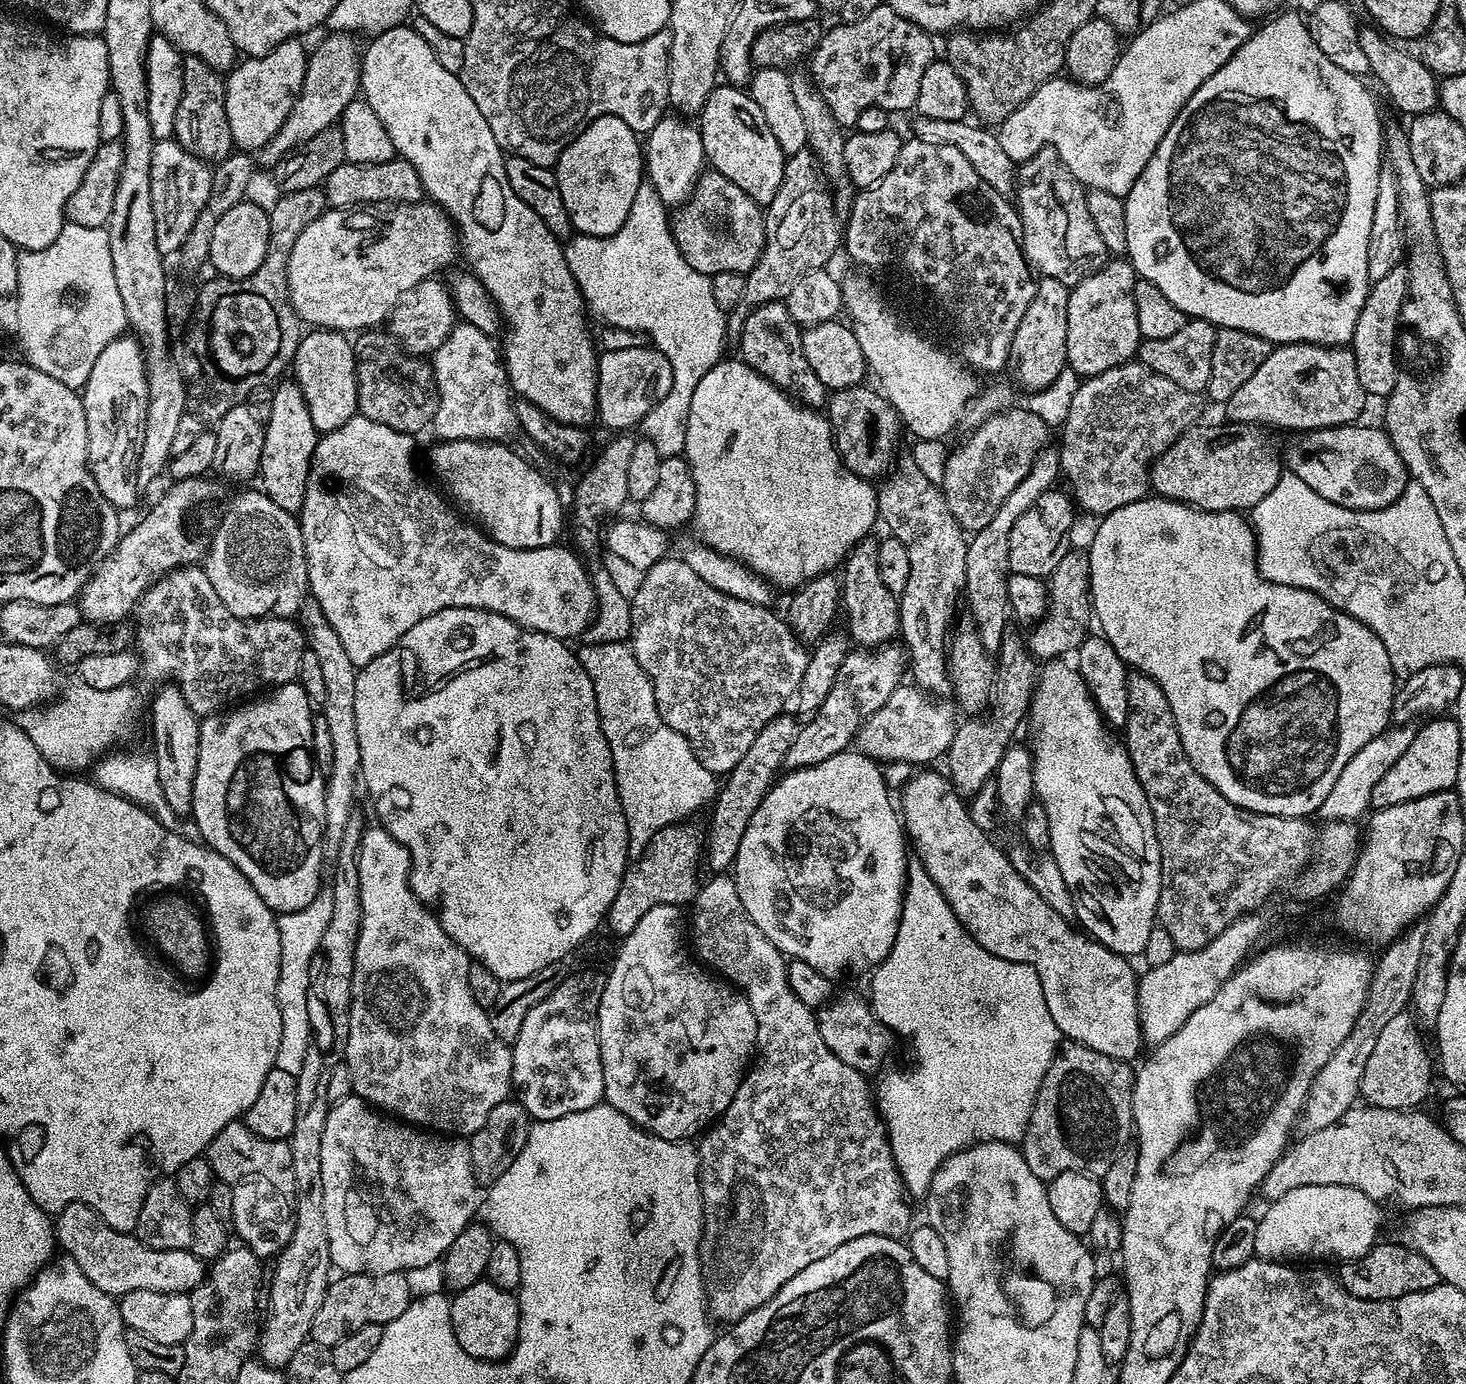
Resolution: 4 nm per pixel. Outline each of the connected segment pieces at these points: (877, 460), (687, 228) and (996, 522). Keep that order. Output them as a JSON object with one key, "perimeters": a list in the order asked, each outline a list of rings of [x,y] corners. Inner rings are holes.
{"perimeters":[[[[856,384],[852,388],[835,389],[827,397],[826,415],[832,423],[832,435],[842,463],[864,480],[876,482],[887,477],[897,463],[896,447],[900,444],[902,421],[892,409],[892,403],[875,387],[868,387]]],[[[704,170],[691,197],[671,213],[672,237],[678,242],[678,250],[682,250],[682,258],[703,276],[710,278],[723,272],[747,274],[758,262],[769,234],[760,212],[761,205],[738,190],[730,178],[715,170]]],[[[1052,446],[1044,448],[1034,460],[1024,480],[1016,486],[1014,492],[1004,500],[992,521],[976,532],[968,543],[966,558],[965,595],[966,604],[970,606],[969,613],[979,630],[982,644],[989,653],[997,653],[1000,649],[1002,638],[1010,626],[1011,608],[1009,606],[1009,578],[1010,564],[1010,533],[1014,523],[1022,514],[1026,514],[1031,506],[1042,496],[1051,491],[1057,484],[1057,478],[1061,477],[1060,453]],[[1009,620],[1009,624],[1008,624]]]]}

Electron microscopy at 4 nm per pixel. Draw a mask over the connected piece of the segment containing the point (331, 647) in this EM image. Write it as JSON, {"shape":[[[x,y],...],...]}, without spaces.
{"shape":[[[309,594],[305,597],[302,602],[302,606],[300,607],[300,611],[298,613],[298,624],[302,629],[305,637],[306,637],[306,648],[307,651],[310,651],[318,657],[318,662],[322,665],[322,679],[324,684],[326,685],[326,698],[324,699],[324,703],[322,705],[322,715],[326,718],[326,726],[330,729],[330,742],[334,749],[334,758],[330,762],[330,770],[326,773],[326,779],[324,781],[324,841],[322,842],[322,850],[324,851],[324,859],[325,861],[332,862],[335,861],[336,856],[340,853],[340,847],[342,846],[342,830],[346,826],[346,822],[348,821],[348,817],[353,815],[354,808],[352,808],[352,799],[356,796],[356,784],[358,788],[358,781],[361,779],[360,775],[360,751],[358,750],[358,730],[354,726],[354,682],[356,681],[357,667],[356,665],[350,662],[350,658],[346,655],[346,649],[342,647],[342,642],[338,638],[338,634],[334,634],[334,626],[330,626],[330,622],[326,622],[326,614],[322,614],[322,606],[318,606],[318,602],[315,598]]]}

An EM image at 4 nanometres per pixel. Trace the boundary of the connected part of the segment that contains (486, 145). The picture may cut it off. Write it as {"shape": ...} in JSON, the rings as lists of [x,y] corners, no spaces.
{"shape":[[[401,26],[373,35],[369,40],[372,41],[369,42],[368,48],[366,44],[360,61],[362,99],[370,106],[370,110],[374,110],[374,114],[378,114],[382,126],[386,126],[386,134],[390,134],[390,142],[394,142],[396,156],[410,162],[410,166],[414,166],[414,170],[418,170],[418,178],[422,178],[425,197],[431,203],[440,205],[448,219],[452,221],[459,247],[462,249],[462,260],[464,256],[465,262],[469,264],[465,265],[473,276],[480,279],[482,286],[492,296],[492,301],[496,303],[496,309],[500,312],[503,327],[506,329],[503,333],[503,336],[505,335],[504,344],[502,340],[502,359],[513,393],[521,400],[528,400],[539,412],[546,413],[558,422],[569,424],[575,428],[588,426],[591,420],[597,419],[596,366],[598,348],[594,343],[594,336],[588,333],[589,317],[586,315],[586,305],[574,282],[574,276],[570,274],[570,266],[564,257],[561,241],[546,226],[546,222],[542,222],[542,218],[538,218],[538,214],[534,214],[534,210],[530,210],[530,206],[526,206],[526,202],[522,202],[522,198],[518,198],[518,194],[514,194],[514,190],[510,190],[510,182],[506,182],[506,170],[504,169],[506,156],[498,146],[498,142],[494,142],[494,134],[490,131],[490,125],[486,123],[486,118],[482,118],[482,113],[478,111],[474,98],[470,98],[470,94],[466,94],[466,86],[462,86],[459,75],[446,70],[446,66],[442,66],[442,62],[438,62],[438,58],[434,58],[434,50],[430,50],[430,46],[426,46],[426,38],[422,38],[422,34],[415,32],[411,26]]]}

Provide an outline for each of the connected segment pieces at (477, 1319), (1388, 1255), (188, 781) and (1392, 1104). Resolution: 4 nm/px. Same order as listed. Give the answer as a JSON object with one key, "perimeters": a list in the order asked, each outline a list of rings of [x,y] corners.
{"perimeters":[[[[482,1278],[466,1286],[466,1290],[455,1293],[450,1303],[454,1338],[458,1338],[458,1346],[462,1346],[466,1354],[479,1360],[498,1361],[512,1353],[520,1325],[520,1302],[513,1293],[494,1286],[487,1278]]],[[[1378,1242],[1362,1258],[1339,1265],[1338,1279],[1347,1292],[1359,1300],[1393,1300],[1402,1298],[1402,1294],[1418,1294],[1422,1290],[1430,1290],[1441,1283],[1438,1270],[1434,1270],[1434,1266],[1430,1266],[1430,1262],[1426,1262],[1420,1252],[1400,1242],[1384,1243]]],[[[164,682],[152,696],[152,749],[158,770],[158,783],[166,796],[167,805],[175,814],[191,817],[194,802],[194,774],[198,774],[198,742],[200,720],[186,706],[180,689],[171,682]]],[[[1402,1011],[1398,1013],[1394,1018],[1390,1018],[1390,1022],[1386,1022],[1385,1028],[1382,1030],[1382,1034],[1378,1034],[1378,1043],[1374,1045],[1374,1051],[1370,1053],[1370,1058],[1366,1062],[1366,1070],[1362,1070],[1362,1082],[1360,1083],[1360,1094],[1359,1099],[1363,1101],[1365,1105],[1374,1107],[1374,1108],[1398,1108],[1401,1110],[1412,1110],[1417,1106],[1423,1105],[1420,1104],[1428,1096],[1428,1082],[1432,1076],[1431,1068],[1434,1068],[1428,1062],[1428,1052],[1424,1049],[1424,1040],[1422,1037],[1421,1029],[1418,1027],[1415,1019],[1407,1011]]]]}

